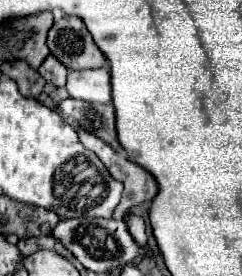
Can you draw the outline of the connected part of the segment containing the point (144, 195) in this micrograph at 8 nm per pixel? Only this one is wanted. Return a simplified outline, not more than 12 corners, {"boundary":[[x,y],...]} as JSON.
{"boundary":[[79,130],[79,140],[125,184],[113,212],[151,202],[159,186],[145,168],[117,154],[107,142]]}

